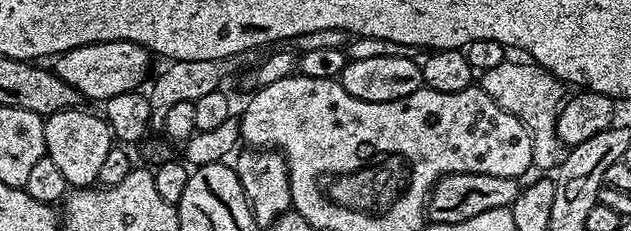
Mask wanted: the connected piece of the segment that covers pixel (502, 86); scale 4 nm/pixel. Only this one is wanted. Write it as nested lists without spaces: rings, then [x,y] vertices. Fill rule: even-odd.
[[[506,58],[501,64],[494,66],[494,70],[486,70],[479,77],[478,84],[486,94],[490,94],[490,98],[494,98],[494,102],[498,102],[498,106],[502,106],[502,110],[514,114],[514,118],[524,123],[532,139],[533,165],[537,169],[540,167],[552,170],[560,164],[566,153],[565,145],[556,133],[556,118],[566,100],[566,88],[539,64],[520,60]]]

